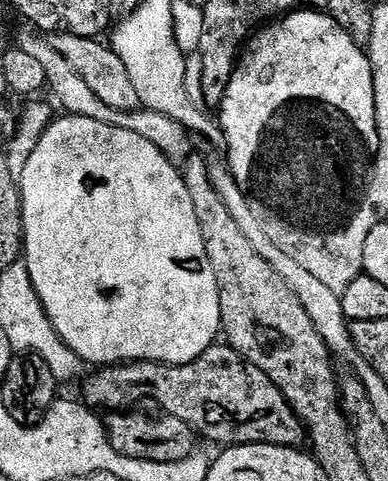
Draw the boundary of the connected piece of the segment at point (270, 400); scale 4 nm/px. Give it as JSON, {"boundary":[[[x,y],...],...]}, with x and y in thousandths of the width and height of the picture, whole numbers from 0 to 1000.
{"boundary":[[[595,719],[541,721],[518,734],[518,742],[485,755],[327,751],[237,771],[211,790],[209,830],[247,857],[317,859],[366,830],[392,830],[418,861],[477,875],[505,906],[523,911],[526,904],[544,921],[598,929],[634,921],[763,933],[784,927],[784,884],[724,811]]]}

